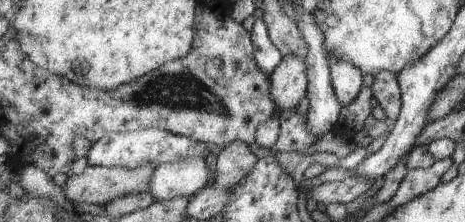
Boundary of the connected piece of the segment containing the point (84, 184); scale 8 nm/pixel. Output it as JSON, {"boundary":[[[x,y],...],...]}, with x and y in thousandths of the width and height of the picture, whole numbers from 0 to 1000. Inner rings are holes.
{"boundary":[[[314,739],[295,757],[249,748],[187,748],[174,788],[146,784],[144,824],[133,842],[138,887],[155,914],[187,914],[230,928],[247,896],[318,860],[327,766],[333,748]]]}

